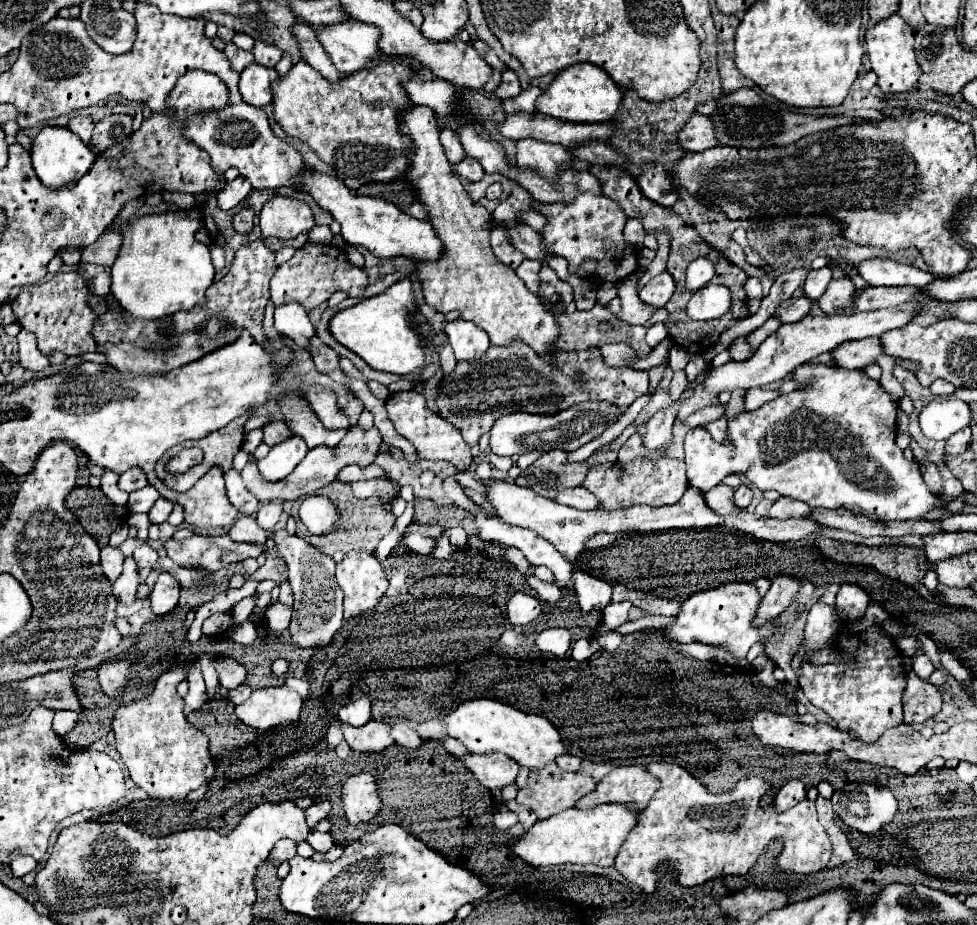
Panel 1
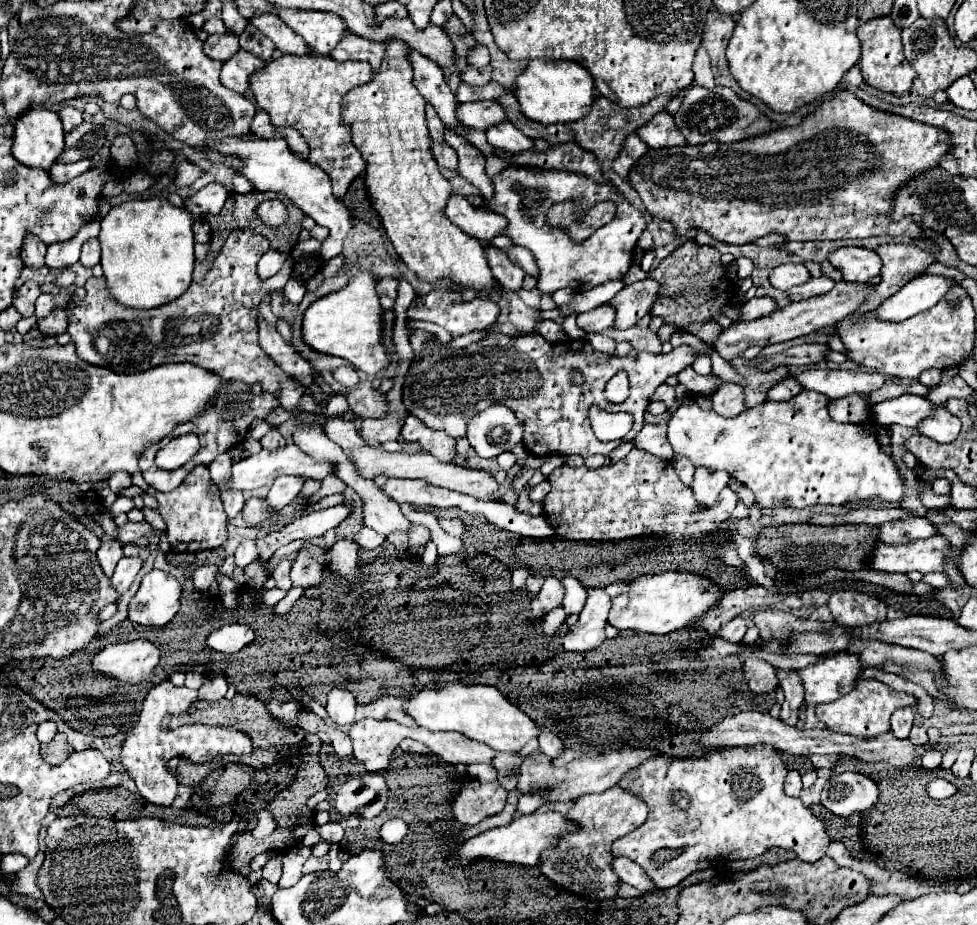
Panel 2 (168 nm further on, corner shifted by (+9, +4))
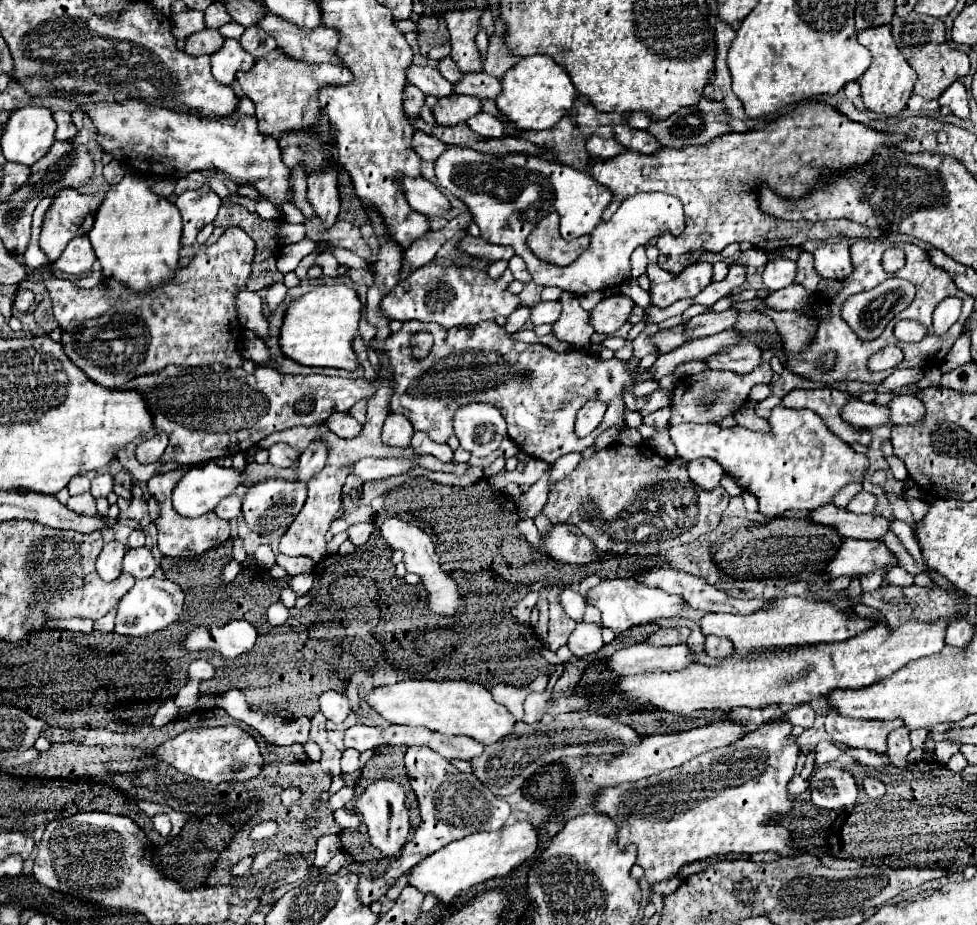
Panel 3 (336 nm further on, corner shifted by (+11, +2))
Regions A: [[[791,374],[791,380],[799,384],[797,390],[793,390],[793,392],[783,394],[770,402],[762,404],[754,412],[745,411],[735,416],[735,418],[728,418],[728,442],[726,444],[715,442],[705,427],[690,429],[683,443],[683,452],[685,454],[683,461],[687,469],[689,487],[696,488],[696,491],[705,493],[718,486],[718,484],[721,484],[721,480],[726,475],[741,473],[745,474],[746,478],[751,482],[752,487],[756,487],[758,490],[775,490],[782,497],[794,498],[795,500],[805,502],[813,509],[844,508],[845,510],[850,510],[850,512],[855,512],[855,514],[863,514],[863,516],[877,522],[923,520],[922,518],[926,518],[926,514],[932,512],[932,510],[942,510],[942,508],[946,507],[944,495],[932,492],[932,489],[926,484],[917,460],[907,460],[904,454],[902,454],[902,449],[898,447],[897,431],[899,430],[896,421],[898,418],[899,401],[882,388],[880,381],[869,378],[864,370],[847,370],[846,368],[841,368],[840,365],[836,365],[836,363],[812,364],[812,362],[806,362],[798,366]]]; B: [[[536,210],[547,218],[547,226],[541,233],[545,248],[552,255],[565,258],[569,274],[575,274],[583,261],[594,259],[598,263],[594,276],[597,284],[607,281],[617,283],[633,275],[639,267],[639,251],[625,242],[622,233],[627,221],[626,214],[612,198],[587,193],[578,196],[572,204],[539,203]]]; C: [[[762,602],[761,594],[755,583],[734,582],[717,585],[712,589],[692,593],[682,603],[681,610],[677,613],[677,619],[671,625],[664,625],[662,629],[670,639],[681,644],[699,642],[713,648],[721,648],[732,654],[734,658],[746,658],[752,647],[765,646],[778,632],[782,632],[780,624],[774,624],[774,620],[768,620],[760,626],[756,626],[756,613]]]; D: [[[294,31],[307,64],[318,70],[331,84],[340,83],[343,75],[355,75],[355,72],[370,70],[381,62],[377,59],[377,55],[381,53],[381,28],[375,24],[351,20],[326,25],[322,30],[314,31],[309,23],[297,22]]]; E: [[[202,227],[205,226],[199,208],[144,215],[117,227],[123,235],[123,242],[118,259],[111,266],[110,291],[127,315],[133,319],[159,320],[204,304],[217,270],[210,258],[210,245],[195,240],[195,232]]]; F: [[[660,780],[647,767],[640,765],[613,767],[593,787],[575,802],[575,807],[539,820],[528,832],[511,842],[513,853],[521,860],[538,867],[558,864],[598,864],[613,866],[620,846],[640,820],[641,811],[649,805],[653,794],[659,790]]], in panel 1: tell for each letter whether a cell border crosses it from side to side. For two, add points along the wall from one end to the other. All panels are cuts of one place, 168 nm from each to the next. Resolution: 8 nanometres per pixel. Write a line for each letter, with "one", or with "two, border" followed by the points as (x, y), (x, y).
A: one
B: one
C: one
D: two, border (316, 31), (315, 33), (323, 50), (334, 67), (342, 75)
E: one
F: two, border (575, 807), (586, 808), (604, 802), (624, 802), (629, 803), (640, 811)

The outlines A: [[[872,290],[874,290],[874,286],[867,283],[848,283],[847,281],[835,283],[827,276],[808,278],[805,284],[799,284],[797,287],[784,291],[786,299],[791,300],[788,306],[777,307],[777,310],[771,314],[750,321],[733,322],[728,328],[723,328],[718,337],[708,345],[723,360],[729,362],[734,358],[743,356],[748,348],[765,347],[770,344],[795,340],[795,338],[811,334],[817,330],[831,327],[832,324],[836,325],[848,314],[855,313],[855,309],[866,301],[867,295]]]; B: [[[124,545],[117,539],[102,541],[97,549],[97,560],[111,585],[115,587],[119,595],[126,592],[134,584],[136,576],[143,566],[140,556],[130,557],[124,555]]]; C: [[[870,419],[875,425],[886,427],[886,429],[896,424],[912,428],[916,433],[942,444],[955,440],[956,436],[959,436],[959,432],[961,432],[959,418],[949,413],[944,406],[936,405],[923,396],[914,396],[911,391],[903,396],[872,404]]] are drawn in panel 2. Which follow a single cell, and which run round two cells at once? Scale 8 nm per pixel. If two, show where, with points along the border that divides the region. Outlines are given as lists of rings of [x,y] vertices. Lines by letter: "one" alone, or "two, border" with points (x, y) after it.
A: two, border (836, 283), (825, 293), (806, 299), (802, 298), (799, 301), (791, 301)
B: two, border (124, 555), (116, 563), (110, 579)
C: two, border (935, 404), (915, 426), (915, 429)

